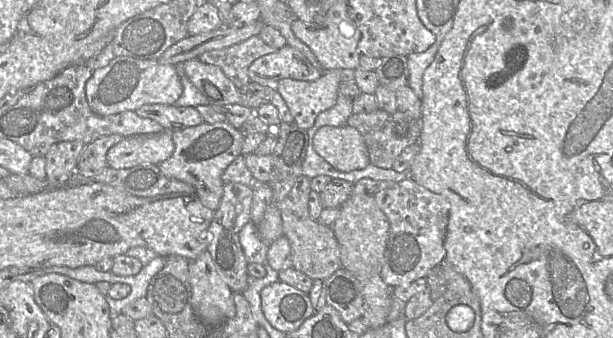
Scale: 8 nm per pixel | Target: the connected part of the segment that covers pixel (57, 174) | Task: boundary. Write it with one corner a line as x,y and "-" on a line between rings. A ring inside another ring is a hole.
62,141
53,144
46,155
46,178
50,188
68,184
68,178
77,169
77,162
85,144
80,141

